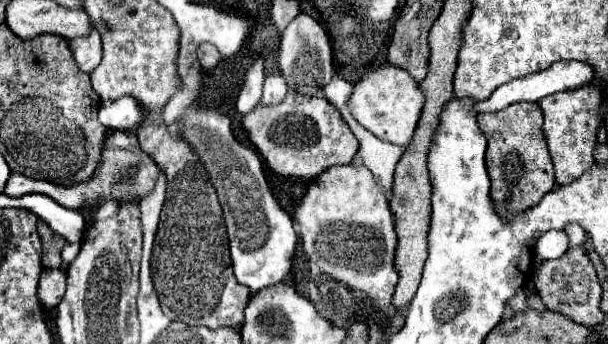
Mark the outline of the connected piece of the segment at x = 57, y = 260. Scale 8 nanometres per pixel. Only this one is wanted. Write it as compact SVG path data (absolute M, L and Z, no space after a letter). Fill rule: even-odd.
M39 220L37 232L43 244L43 268L61 268L61 248L67 244L59 234L51 232L51 228Z

